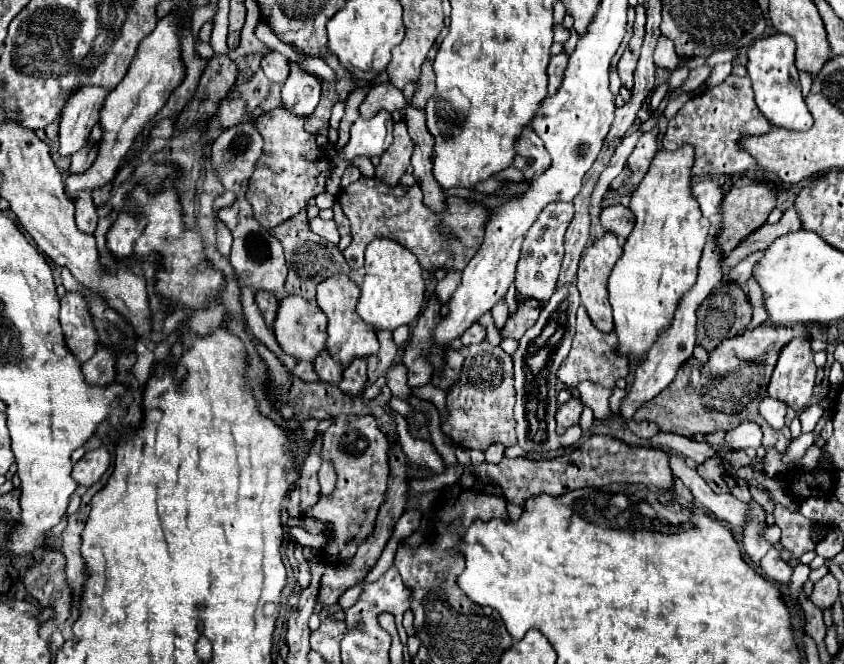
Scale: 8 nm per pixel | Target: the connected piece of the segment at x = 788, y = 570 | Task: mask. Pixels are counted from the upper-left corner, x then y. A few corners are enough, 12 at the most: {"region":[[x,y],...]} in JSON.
{"region":[[771,548],[759,562],[761,572],[775,584],[789,584],[793,566]]}

